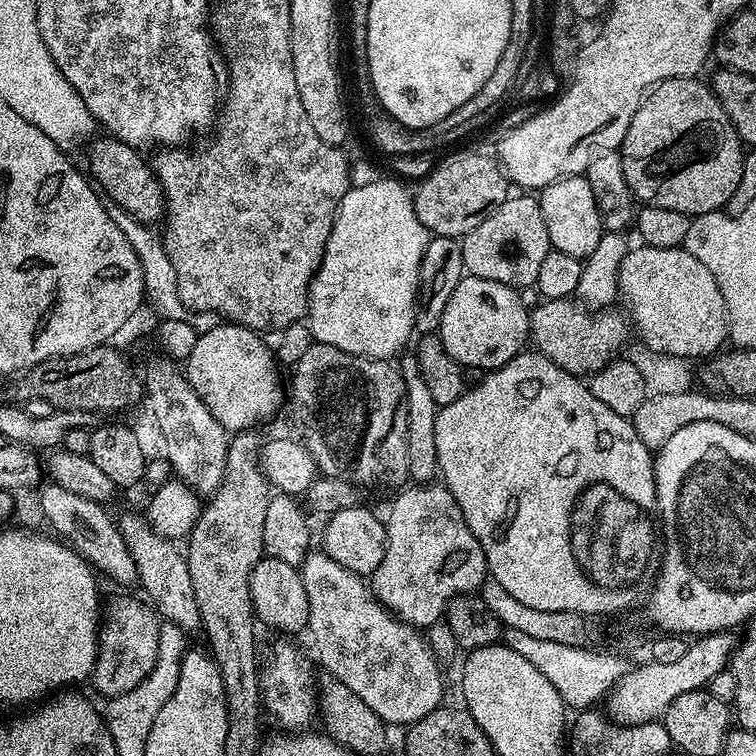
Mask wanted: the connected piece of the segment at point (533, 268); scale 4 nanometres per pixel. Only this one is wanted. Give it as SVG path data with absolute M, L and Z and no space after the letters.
M532 194L509 195L508 200L494 210L494 214L478 222L470 234L462 237L460 249L467 275L486 278L490 282L502 282L517 290L531 289L546 254L553 251L546 234L546 222L542 218L539 199Z

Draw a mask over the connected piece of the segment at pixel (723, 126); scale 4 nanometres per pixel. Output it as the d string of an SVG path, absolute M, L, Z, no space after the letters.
M683 76L657 84L645 96L642 106L638 106L634 118L630 118L630 126L618 151L624 162L628 189L641 205L678 210L678 214L693 218L705 216L727 209L734 190L738 190L738 182L742 182L745 145L730 118L726 118L726 110L722 110L711 87L702 81L694 76Z

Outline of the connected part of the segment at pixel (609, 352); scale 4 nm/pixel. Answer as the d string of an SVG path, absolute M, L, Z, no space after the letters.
M575 299L544 300L530 312L530 340L535 351L542 353L550 362L562 366L572 376L581 378L591 377L592 373L602 370L611 360L617 359L624 348L624 343L630 336L630 324L625 313L620 310L589 310Z

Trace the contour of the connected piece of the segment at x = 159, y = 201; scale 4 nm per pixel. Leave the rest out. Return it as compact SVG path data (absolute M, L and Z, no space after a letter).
M107 134L93 139L90 144L91 148L92 153L88 156L88 164L92 167L90 176L95 187L111 203L126 210L126 214L134 217L139 224L159 225L164 219L164 191L149 161L147 164L140 157L143 155L137 149L131 148L126 142L116 140Z

